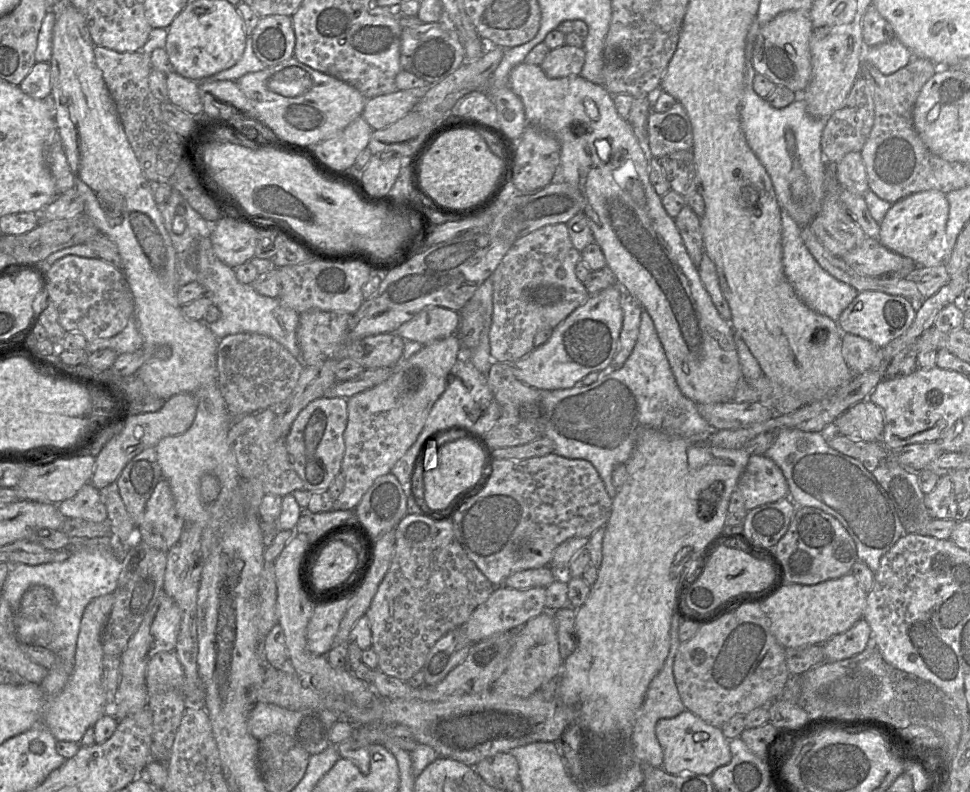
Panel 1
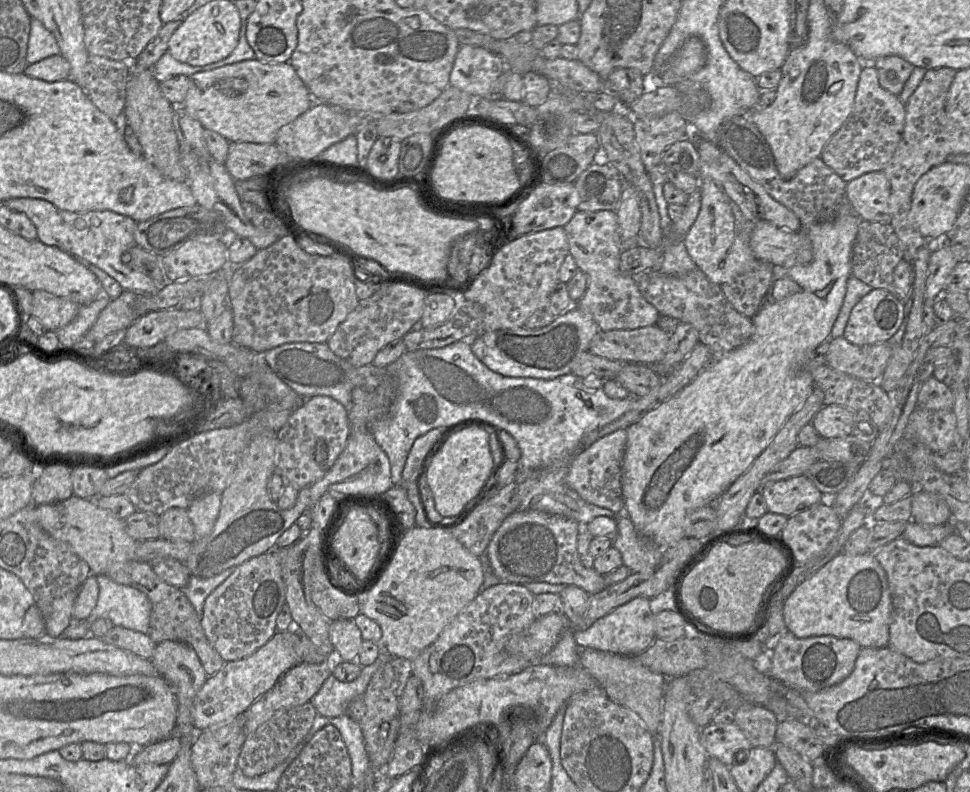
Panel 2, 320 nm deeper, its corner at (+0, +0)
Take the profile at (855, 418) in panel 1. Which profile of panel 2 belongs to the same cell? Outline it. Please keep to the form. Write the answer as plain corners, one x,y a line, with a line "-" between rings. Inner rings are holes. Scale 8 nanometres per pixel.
840,405
823,406
811,421
821,438
844,438
851,435
855,413

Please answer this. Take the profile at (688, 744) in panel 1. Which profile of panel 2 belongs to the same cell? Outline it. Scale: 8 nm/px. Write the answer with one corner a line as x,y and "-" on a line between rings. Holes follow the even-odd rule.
710,723
700,730
700,740
708,758
716,758
728,767
734,764
736,755
747,756
744,754
753,747
735,723

